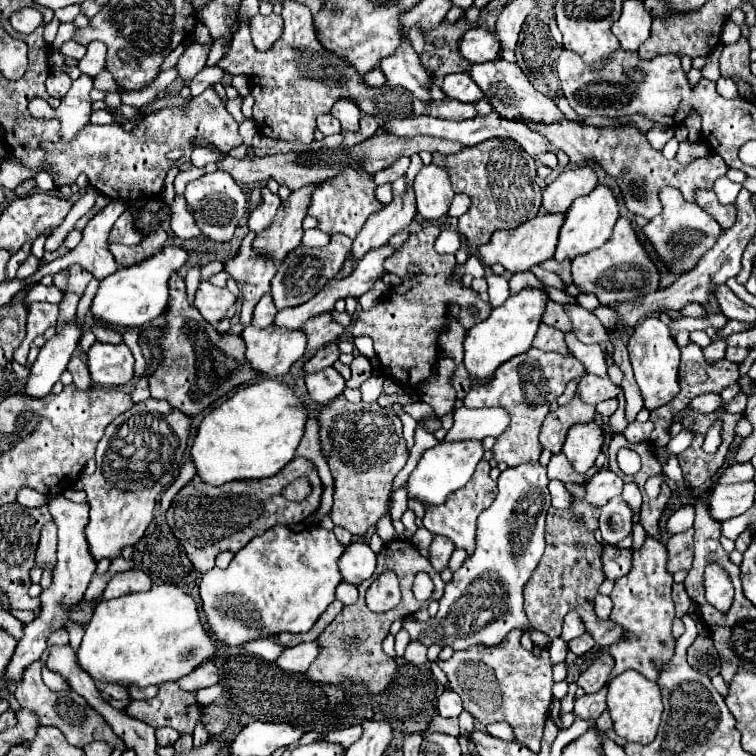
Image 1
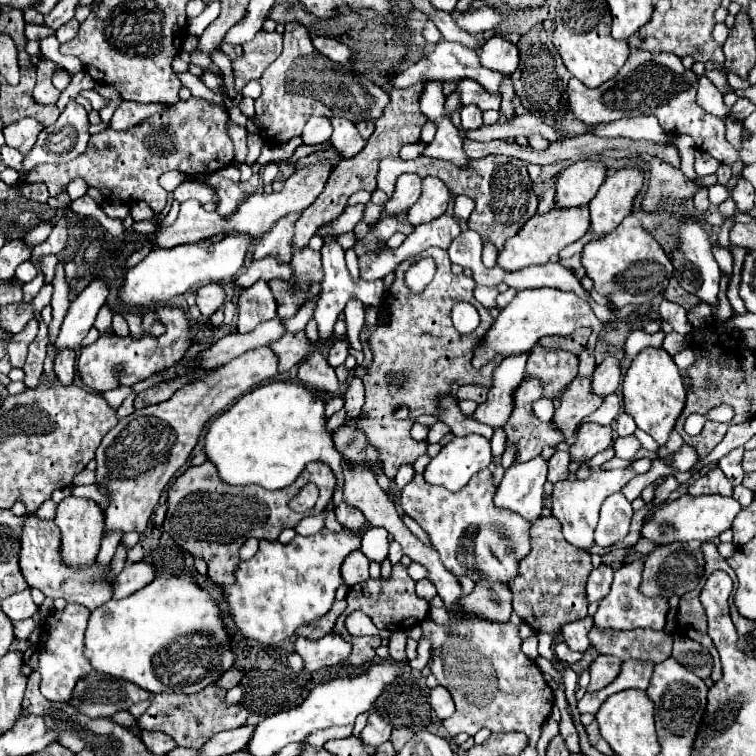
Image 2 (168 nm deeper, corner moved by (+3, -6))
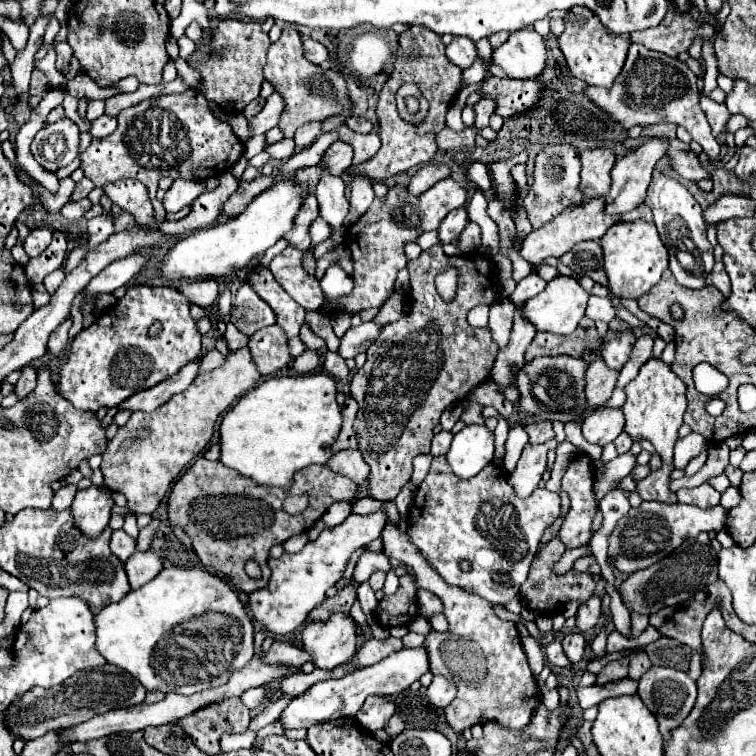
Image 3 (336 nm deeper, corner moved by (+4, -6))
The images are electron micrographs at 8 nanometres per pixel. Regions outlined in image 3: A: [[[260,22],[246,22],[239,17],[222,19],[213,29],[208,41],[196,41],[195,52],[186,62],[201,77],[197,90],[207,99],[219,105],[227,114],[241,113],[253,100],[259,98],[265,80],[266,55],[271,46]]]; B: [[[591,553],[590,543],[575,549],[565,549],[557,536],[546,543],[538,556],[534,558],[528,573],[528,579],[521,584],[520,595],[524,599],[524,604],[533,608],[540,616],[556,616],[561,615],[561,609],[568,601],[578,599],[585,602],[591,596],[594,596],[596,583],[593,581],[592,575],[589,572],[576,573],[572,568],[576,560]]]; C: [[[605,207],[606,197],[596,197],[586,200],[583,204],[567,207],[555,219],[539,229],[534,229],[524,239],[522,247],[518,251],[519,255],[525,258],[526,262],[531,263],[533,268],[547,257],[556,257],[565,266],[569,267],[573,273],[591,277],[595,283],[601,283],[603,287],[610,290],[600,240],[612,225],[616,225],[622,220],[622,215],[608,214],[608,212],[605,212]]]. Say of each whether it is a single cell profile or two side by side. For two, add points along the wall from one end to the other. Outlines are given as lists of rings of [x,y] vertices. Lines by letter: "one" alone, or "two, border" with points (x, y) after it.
A: one
B: two, border (566, 549), (552, 566), (551, 570), (555, 574), (561, 574), (572, 568)
C: two, border (599, 242), (591, 239), (583, 240), (575, 244), (559, 258)

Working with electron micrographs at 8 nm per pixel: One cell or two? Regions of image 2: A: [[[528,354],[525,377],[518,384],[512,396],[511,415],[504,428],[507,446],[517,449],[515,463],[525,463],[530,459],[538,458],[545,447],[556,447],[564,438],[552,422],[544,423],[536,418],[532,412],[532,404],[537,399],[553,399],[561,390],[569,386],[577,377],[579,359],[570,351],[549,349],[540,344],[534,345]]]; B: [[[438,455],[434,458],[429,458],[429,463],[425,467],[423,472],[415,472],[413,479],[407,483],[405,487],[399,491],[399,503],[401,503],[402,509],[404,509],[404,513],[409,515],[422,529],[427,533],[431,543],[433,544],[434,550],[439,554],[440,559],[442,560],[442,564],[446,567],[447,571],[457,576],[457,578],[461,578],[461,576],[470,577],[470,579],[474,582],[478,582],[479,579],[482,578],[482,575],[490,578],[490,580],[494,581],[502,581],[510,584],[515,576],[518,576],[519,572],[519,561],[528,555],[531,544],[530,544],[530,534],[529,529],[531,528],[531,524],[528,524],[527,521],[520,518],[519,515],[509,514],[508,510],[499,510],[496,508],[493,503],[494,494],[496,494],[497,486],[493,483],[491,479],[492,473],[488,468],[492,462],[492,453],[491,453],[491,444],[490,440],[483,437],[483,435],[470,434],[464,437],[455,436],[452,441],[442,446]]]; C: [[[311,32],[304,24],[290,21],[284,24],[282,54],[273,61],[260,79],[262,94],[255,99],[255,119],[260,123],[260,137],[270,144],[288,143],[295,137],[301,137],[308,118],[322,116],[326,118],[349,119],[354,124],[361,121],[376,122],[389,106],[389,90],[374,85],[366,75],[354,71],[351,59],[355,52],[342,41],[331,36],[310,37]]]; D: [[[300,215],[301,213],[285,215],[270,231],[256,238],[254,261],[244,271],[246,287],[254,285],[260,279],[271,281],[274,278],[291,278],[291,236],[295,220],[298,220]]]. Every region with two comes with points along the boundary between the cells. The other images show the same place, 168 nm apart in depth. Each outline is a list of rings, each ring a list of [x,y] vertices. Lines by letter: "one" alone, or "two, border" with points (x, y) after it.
A: two, border (525, 374), (529, 373), (541, 381), (544, 397)
B: two, border (486, 468), (481, 468), (460, 490), (455, 492), (430, 484), (423, 477), (422, 473)
C: two, border (312, 39), (312, 43), (333, 61), (350, 64)
D: two, border (254, 261), (265, 256), (272, 256), (279, 263), (288, 264)

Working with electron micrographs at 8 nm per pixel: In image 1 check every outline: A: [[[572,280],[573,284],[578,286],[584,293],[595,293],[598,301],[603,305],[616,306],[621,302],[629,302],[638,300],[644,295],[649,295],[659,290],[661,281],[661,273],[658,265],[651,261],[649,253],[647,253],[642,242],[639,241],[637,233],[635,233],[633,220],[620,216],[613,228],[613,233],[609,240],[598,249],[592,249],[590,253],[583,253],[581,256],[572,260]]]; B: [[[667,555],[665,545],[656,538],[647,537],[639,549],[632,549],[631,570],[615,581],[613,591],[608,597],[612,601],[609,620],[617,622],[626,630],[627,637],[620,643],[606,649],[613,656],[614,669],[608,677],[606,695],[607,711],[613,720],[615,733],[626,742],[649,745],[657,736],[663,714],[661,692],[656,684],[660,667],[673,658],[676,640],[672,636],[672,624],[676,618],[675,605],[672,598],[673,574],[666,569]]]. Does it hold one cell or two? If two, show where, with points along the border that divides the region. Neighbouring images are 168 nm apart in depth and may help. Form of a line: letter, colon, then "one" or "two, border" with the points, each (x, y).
A: one
B: two, border (608, 682), (627, 669), (637, 670), (646, 678), (655, 682)

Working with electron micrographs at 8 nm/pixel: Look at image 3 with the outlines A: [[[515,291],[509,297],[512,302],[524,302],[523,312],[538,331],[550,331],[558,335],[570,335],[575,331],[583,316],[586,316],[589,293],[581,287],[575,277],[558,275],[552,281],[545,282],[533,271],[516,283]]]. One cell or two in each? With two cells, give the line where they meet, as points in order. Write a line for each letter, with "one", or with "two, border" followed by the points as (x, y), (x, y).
A: two, border (547, 283), (542, 290), (523, 301)

